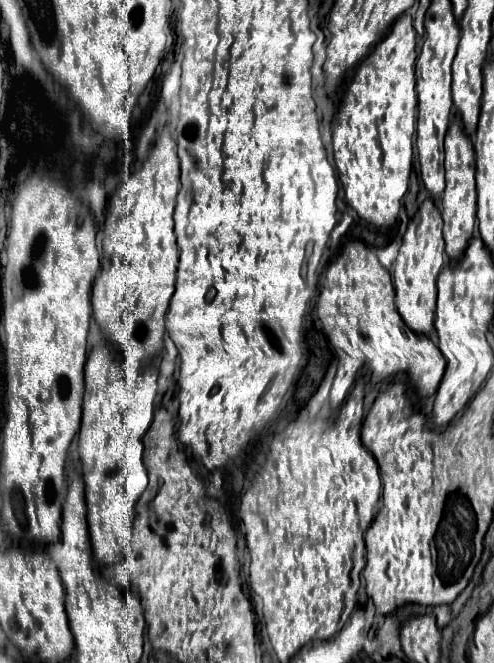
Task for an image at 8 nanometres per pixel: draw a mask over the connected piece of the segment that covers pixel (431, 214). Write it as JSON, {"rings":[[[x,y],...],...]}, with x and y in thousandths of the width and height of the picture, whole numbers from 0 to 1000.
{"rings":[[[860,302],[848,311],[844,323],[832,329],[800,392],[800,407],[796,407],[796,431],[804,440],[800,459],[812,480],[844,504],[877,501],[877,474],[881,474],[881,452],[885,452],[881,428],[897,401],[897,371],[901,371],[893,344],[897,344],[897,332],[885,305]]]}

